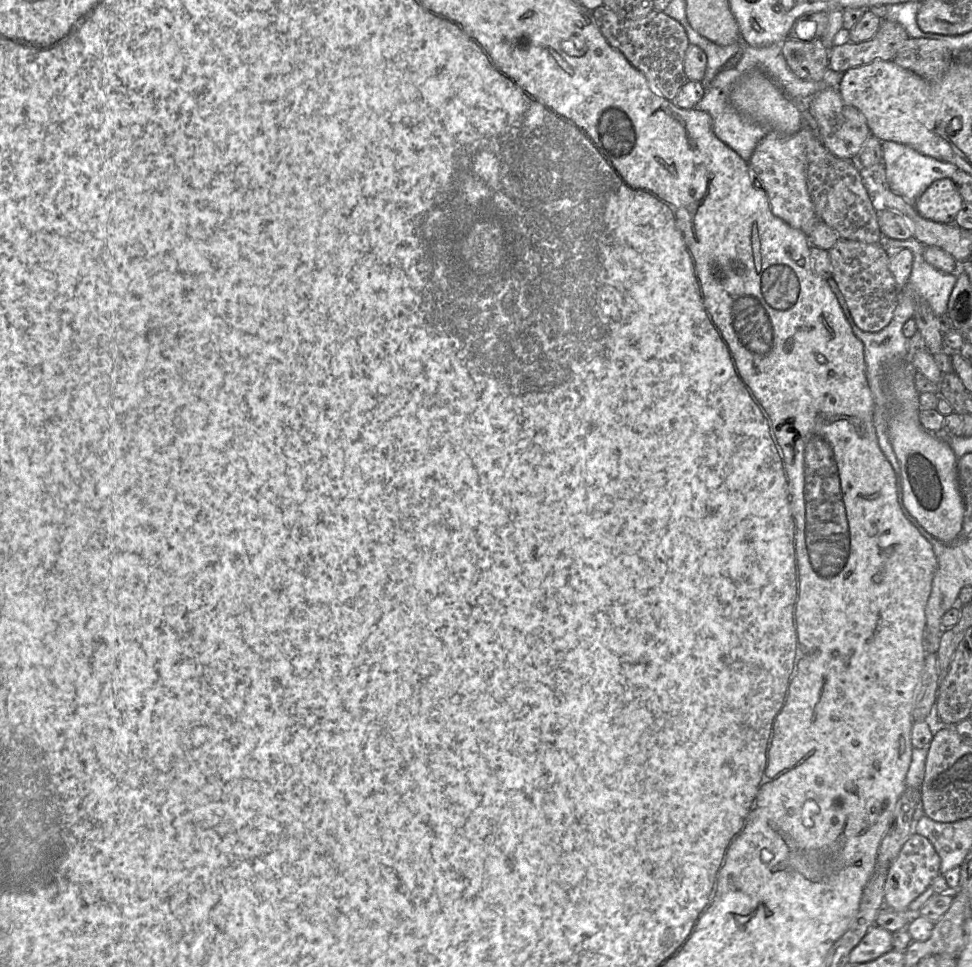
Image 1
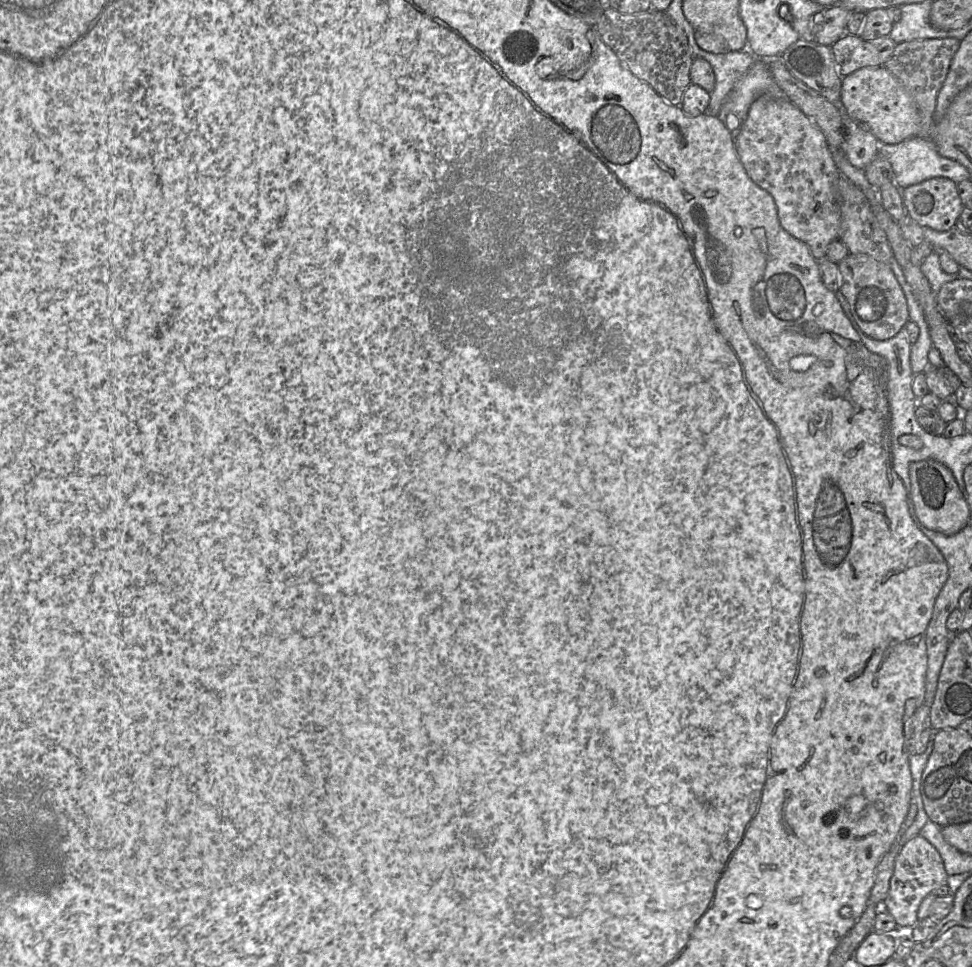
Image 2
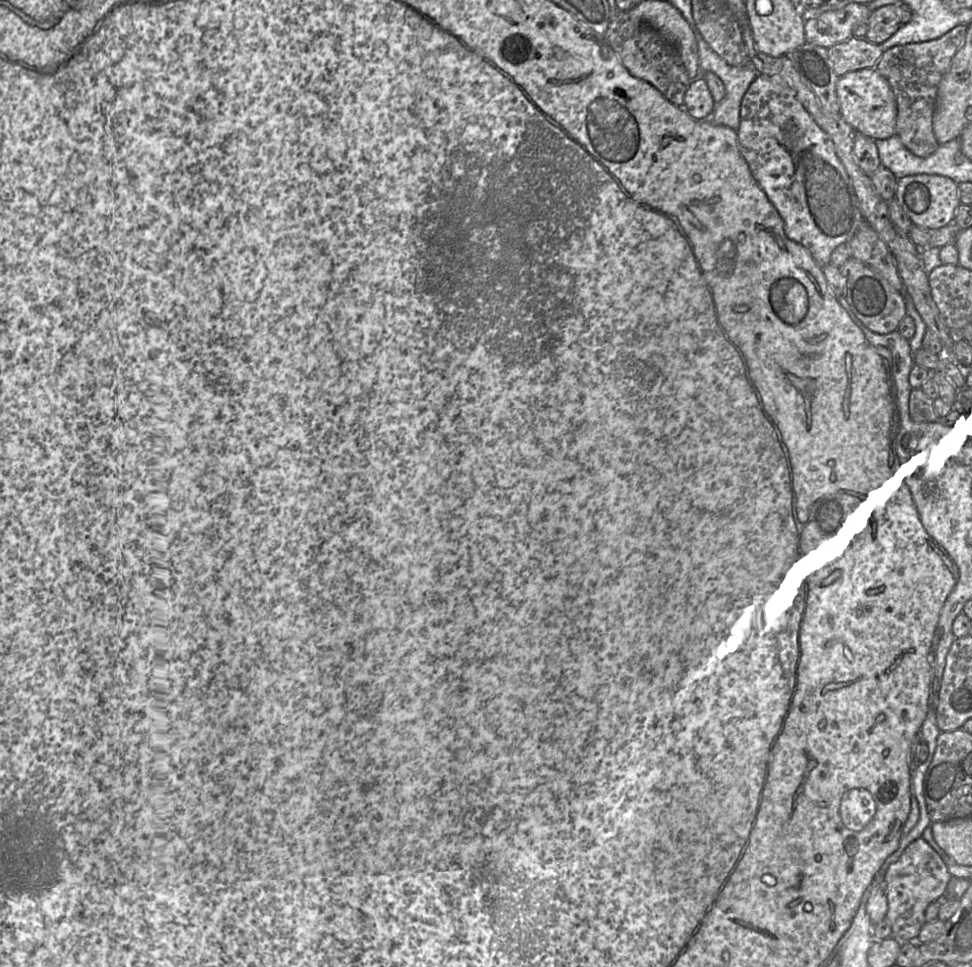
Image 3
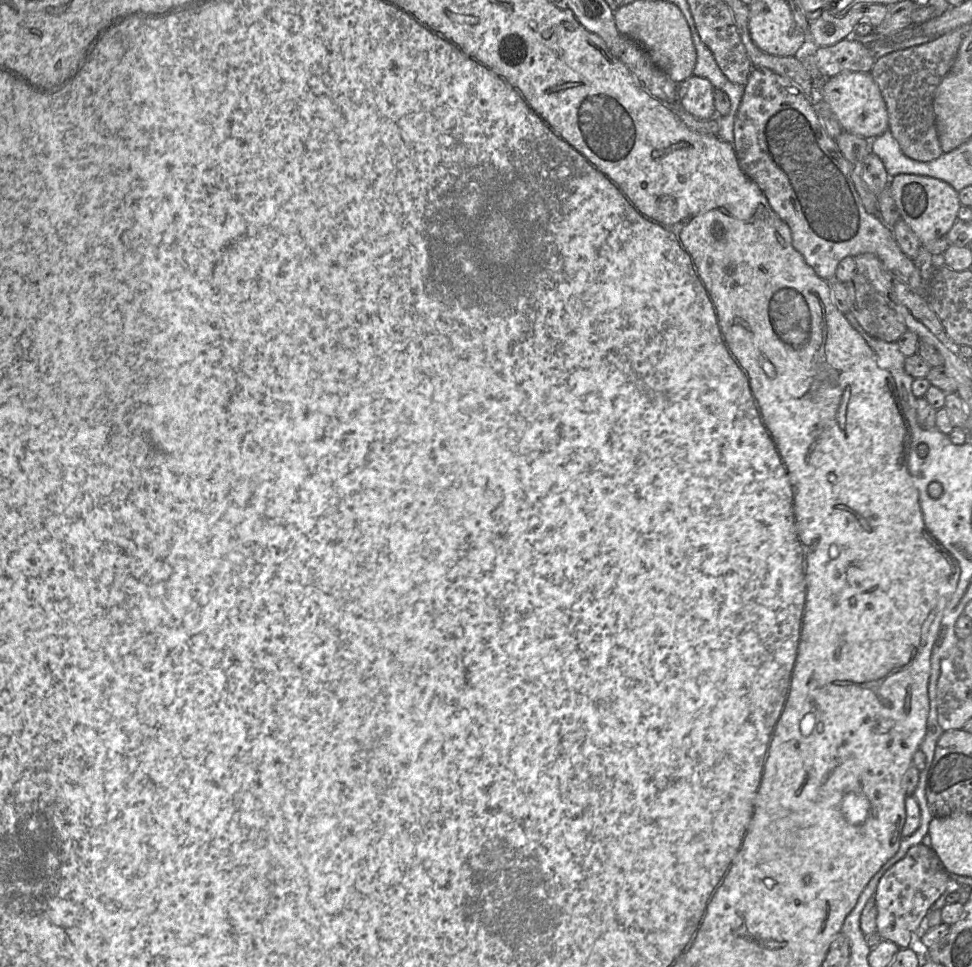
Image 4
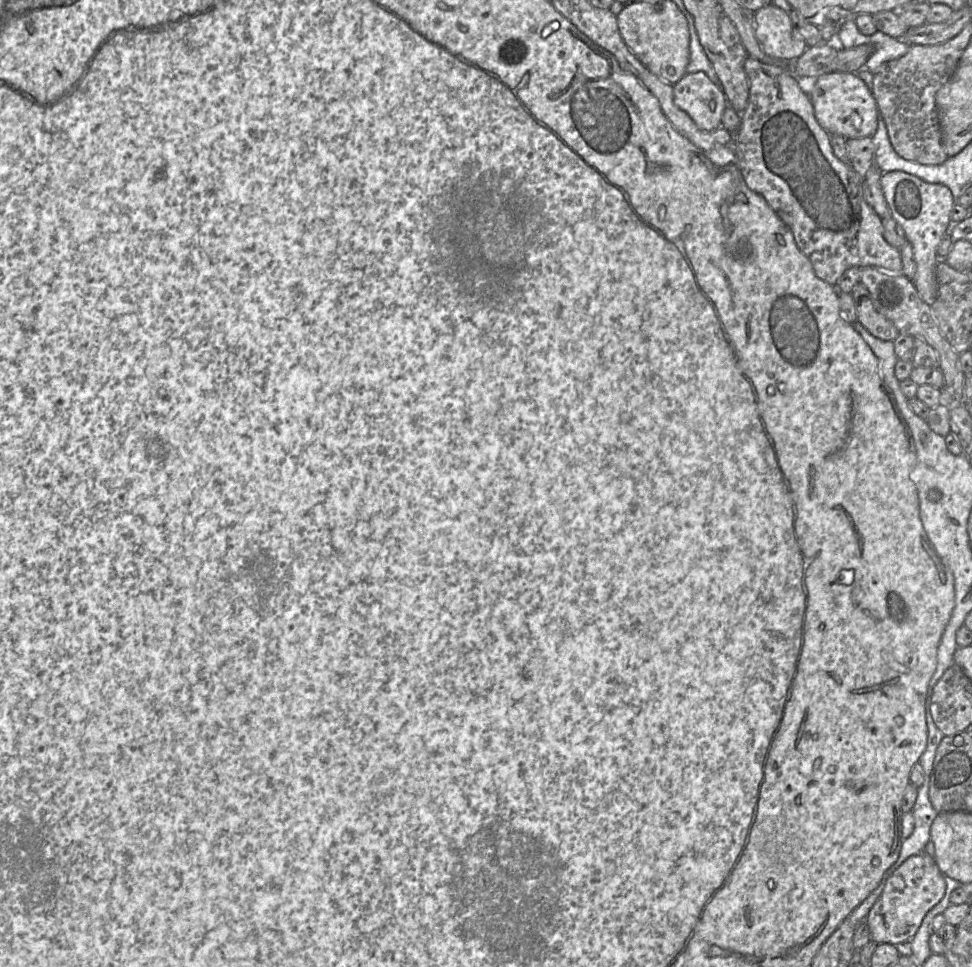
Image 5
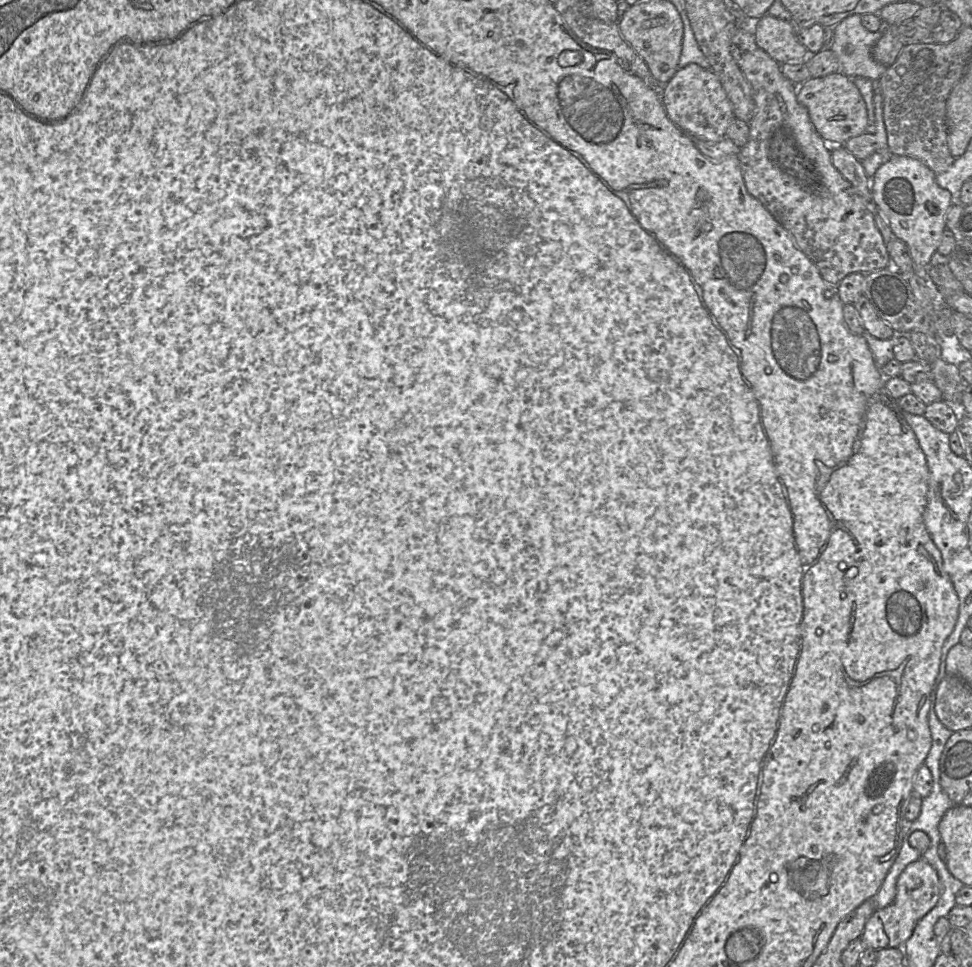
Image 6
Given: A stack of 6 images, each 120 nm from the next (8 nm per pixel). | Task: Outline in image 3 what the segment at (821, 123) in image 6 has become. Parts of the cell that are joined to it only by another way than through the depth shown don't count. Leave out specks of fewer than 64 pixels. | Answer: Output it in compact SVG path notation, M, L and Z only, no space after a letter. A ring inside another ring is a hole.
M875 68L855 70L839 77L836 93L840 103L840 115L857 132L873 140L896 135L896 98L888 81Z

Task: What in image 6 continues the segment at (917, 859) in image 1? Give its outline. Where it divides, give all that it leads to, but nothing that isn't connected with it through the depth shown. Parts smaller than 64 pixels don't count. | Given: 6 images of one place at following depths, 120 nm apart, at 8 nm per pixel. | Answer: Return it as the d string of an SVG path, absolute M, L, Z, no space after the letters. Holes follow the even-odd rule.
M917 860L908 864L898 877L894 901L884 908L876 909L866 921L860 937L864 947L874 950L903 948L917 922L936 905L940 895L939 877L936 870L928 862Z

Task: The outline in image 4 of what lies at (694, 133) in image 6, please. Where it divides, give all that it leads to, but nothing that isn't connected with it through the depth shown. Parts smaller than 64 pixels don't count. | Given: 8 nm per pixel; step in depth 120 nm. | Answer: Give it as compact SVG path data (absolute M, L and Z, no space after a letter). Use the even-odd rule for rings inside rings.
M692 75L678 85L678 105L699 120L716 116L714 86L703 77Z

